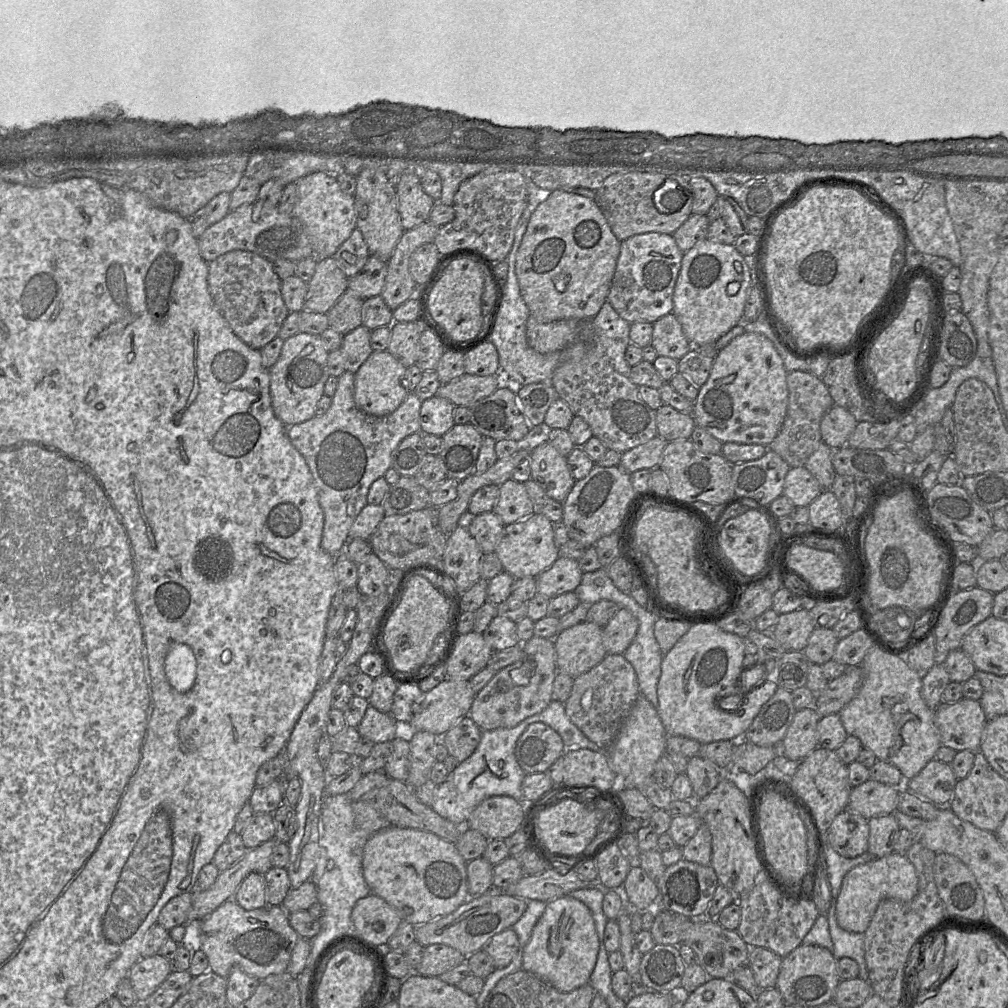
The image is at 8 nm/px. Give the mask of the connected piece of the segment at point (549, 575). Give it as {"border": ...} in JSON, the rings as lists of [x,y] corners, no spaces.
{"border":[[[558,557],[551,567],[535,578],[537,593],[553,598],[574,591],[580,584],[582,575],[578,560]]]}

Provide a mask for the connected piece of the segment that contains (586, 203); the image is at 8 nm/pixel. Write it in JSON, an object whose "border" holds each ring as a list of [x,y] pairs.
{"border":[[[568,190],[552,191],[532,213],[516,257],[520,292],[530,315],[542,323],[594,318],[608,300],[620,250],[621,241],[614,235],[595,200]]]}

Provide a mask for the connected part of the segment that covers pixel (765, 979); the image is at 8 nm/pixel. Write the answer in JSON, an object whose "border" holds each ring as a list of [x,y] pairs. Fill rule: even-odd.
{"border":[[[749,947],[747,965],[760,989],[776,987],[782,958],[764,947]]]}

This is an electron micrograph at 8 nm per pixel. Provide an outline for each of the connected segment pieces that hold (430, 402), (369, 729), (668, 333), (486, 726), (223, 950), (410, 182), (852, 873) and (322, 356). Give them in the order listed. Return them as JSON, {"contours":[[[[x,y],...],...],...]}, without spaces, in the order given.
{"contours":[[[[436,395],[423,400],[420,409],[420,426],[423,434],[443,436],[454,425],[455,405]]],[[[369,706],[358,725],[357,730],[362,738],[374,744],[392,742],[403,731],[390,713],[383,713]]],[[[673,313],[661,317],[653,323],[651,346],[658,356],[675,360],[681,359],[693,348]]],[[[533,636],[521,644],[523,657],[499,670],[475,696],[469,716],[482,731],[513,728],[544,711],[554,699],[553,683],[557,673],[554,639]]],[[[229,899],[202,920],[198,948],[208,958],[209,971],[227,978],[232,970],[240,969],[262,980],[287,971],[299,938],[282,905],[266,904],[258,909],[245,910],[234,899]]],[[[405,173],[396,186],[398,211],[405,231],[428,221],[436,205],[423,189],[421,179],[413,173]]],[[[892,852],[865,864],[853,867],[843,878],[836,901],[836,920],[840,928],[847,932],[864,933],[883,899],[911,901],[918,891],[915,867],[906,855]]],[[[297,333],[285,340],[278,360],[269,368],[272,407],[285,426],[306,422],[316,415],[317,403],[325,395],[324,386],[330,376],[328,354],[320,335]]]]}

